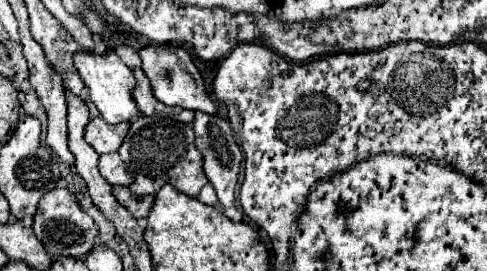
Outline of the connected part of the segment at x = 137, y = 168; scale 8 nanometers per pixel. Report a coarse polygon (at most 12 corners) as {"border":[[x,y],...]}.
{"border":[[140,116],[118,150],[134,194],[208,182],[192,124]]}

